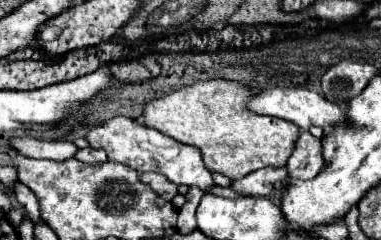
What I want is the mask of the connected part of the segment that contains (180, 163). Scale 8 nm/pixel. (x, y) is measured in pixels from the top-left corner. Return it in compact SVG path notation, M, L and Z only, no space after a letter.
M119 116L119 118L107 120L105 124L93 128L87 134L87 140L93 148L103 148L107 152L109 160L121 162L121 164L129 166L131 170L159 172L159 174L167 176L173 184L199 186L201 190L207 190L209 186L213 186L211 172L205 168L205 164L201 160L201 152L195 146L185 146L155 128L147 128L147 126L139 124L133 118Z

